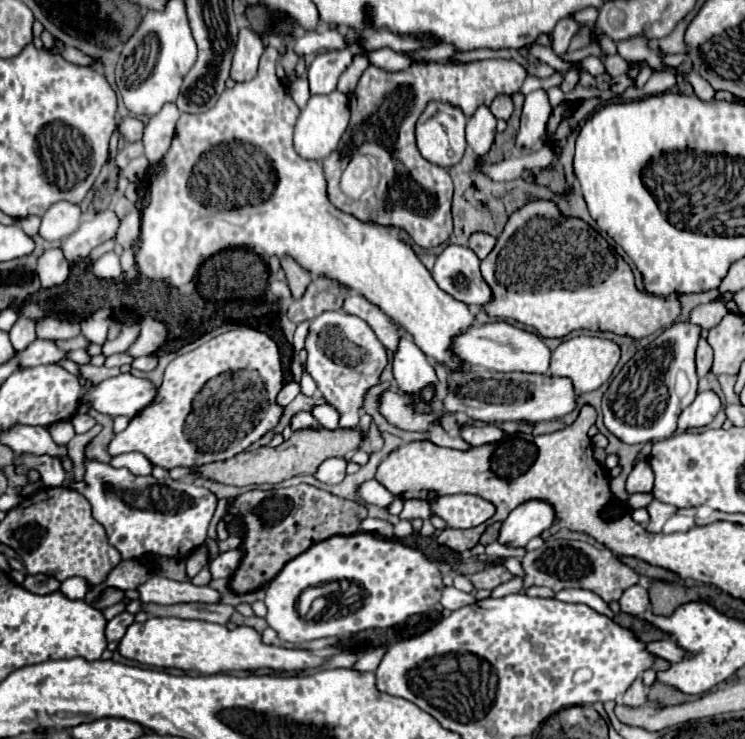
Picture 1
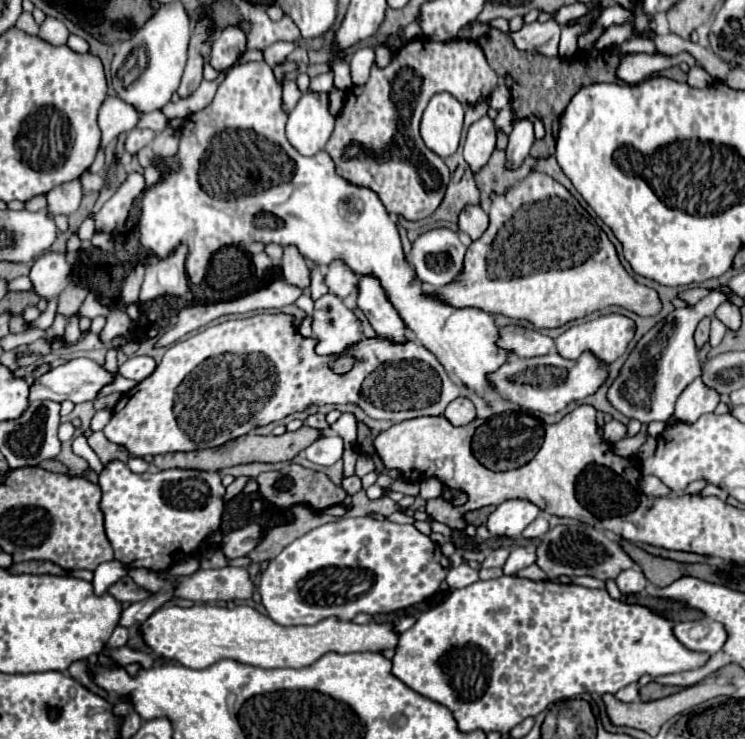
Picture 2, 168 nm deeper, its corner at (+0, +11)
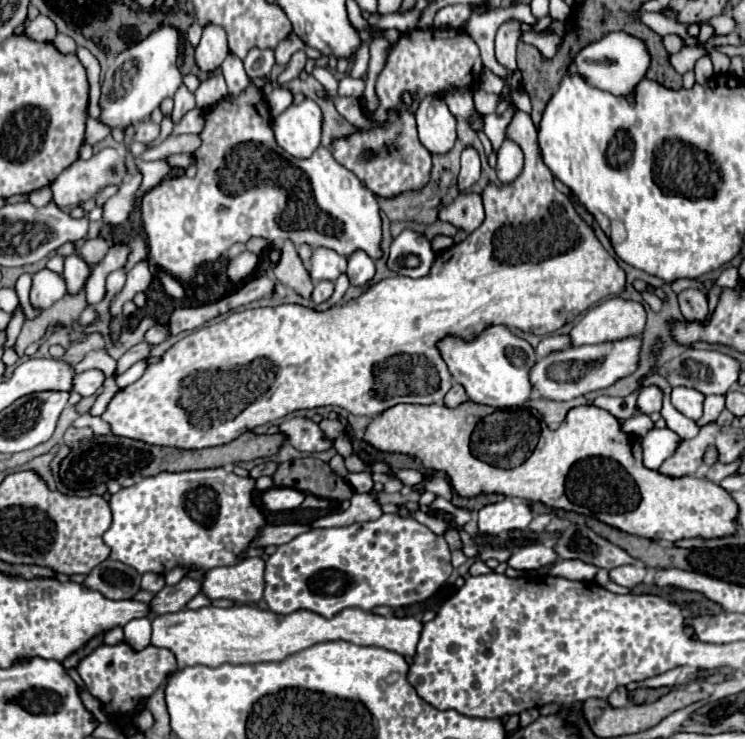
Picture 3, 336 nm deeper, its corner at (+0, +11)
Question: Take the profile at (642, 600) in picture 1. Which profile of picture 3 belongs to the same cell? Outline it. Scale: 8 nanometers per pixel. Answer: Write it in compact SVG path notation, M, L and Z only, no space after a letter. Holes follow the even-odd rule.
M622 565L622 567L610 571L610 579L622 587L628 587L628 589L642 583L644 577L646 577L646 569L640 565Z

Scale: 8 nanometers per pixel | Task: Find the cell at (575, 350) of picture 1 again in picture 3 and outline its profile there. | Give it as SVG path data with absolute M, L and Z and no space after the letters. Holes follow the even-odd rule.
M622 297L608 299L592 307L570 331L574 347L596 345L638 337L646 323L646 311L640 303L624 301Z

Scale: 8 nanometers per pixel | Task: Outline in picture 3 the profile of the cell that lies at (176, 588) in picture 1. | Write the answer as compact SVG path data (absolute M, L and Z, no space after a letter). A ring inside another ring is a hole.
M262 557L244 559L238 565L214 567L204 573L202 593L208 599L230 599L236 603L258 603L264 593Z

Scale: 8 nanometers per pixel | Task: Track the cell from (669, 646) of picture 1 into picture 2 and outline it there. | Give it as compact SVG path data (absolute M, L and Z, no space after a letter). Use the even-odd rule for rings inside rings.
M708 617L698 621L686 621L674 625L676 639L692 651L718 653L726 643L726 629L718 621L710 621Z

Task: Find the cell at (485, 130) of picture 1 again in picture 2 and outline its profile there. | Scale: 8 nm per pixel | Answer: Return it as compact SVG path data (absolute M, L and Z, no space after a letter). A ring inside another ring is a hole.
M482 117L468 129L464 143L464 159L470 165L472 173L478 173L488 163L494 145L496 145L494 123L490 117Z

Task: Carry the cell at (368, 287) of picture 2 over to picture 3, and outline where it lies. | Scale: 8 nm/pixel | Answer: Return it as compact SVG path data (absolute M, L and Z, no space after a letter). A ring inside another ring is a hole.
M352 253L348 257L348 273L346 275L350 279L350 285L366 289L376 275L376 265L370 257L366 257L366 253Z

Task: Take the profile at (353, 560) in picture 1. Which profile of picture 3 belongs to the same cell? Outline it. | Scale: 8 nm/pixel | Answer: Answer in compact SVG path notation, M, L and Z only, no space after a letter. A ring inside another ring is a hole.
M382 515L380 519L368 523L352 523L346 527L332 529L312 529L298 535L290 543L280 545L276 553L270 555L266 561L264 601L268 603L268 609L276 615L290 615L294 611L306 609L330 619L342 609L350 607L370 611L378 605L404 607L418 601L426 601L446 583L450 573L450 549L444 537L434 535L428 527L420 525L410 517Z

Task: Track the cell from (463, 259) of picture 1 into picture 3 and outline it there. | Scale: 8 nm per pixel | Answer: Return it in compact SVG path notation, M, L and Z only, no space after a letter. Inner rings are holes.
M402 231L386 257L386 263L392 271L404 277L426 277L434 265L436 251L432 249L432 239L424 237L422 233L416 231Z

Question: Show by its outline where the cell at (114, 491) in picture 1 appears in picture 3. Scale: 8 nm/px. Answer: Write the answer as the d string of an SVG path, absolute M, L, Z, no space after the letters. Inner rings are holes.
M222 467L202 469L202 471L182 471L182 473L158 473L154 477L144 477L132 487L124 487L110 497L112 525L104 533L104 543L112 549L110 559L130 565L138 573L158 573L164 575L178 565L194 565L196 571L190 577L198 579L208 569L220 565L238 563L238 555L254 539L254 533L264 525L262 513L252 505L250 491L254 489L254 479L238 477Z

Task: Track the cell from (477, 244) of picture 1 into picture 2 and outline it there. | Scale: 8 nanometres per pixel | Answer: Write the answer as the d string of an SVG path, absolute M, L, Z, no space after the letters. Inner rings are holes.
M468 205L458 215L458 227L460 227L460 231L468 233L470 239L474 241L474 239L482 237L482 233L488 227L488 213L480 205Z

